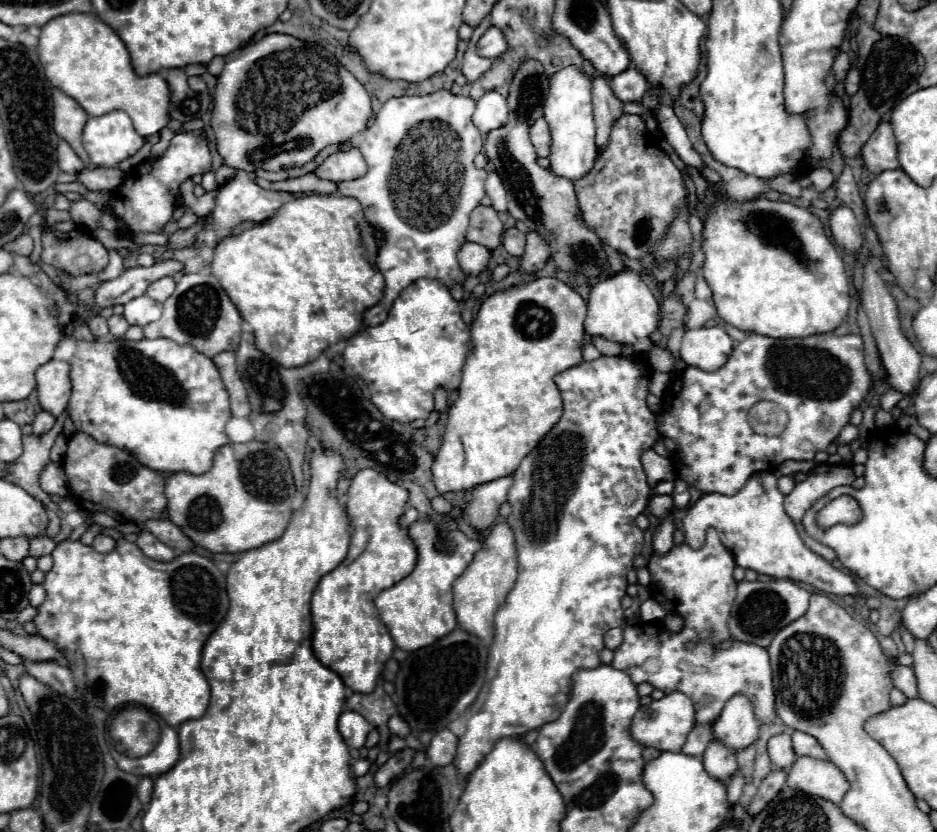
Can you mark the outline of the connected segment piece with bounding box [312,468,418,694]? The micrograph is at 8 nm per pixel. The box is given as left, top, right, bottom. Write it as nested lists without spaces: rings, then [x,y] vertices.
[[[374,468],[360,470],[350,488],[346,510],[352,520],[352,540],[346,560],[328,572],[312,596],[312,650],[316,658],[334,670],[348,688],[368,694],[376,688],[376,680],[394,652],[394,640],[380,622],[374,598],[392,584],[408,576],[418,562],[418,548],[400,524],[400,516],[408,502],[408,490],[390,482]]]

